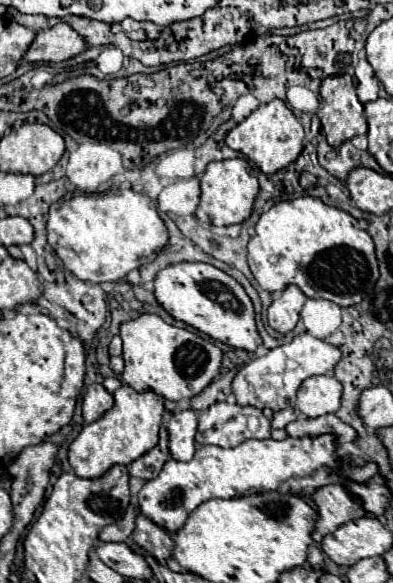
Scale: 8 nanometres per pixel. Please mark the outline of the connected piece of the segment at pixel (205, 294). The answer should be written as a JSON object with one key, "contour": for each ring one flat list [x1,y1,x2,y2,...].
{"contour":[[175,263,161,269,153,279,153,293,157,303,177,321,199,329,215,341,221,341,231,347,245,349,255,353,261,345,261,337,255,327,253,303,247,297,245,289,225,271,209,263]]}

